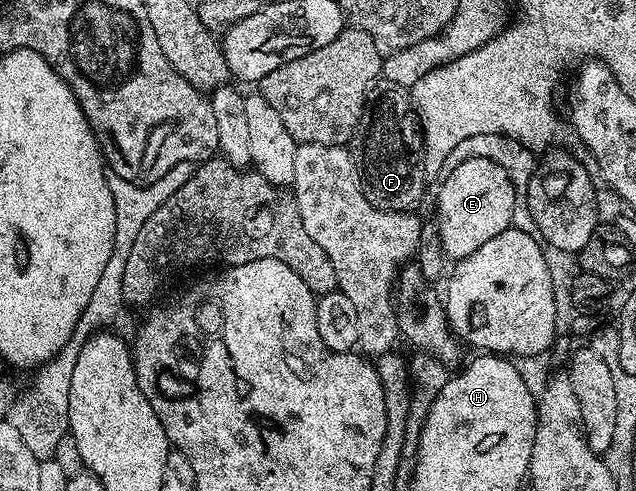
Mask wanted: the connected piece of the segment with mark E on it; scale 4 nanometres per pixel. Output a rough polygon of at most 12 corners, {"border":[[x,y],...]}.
{"border":[[467,158],[438,183],[448,259],[512,229],[509,172]]}

